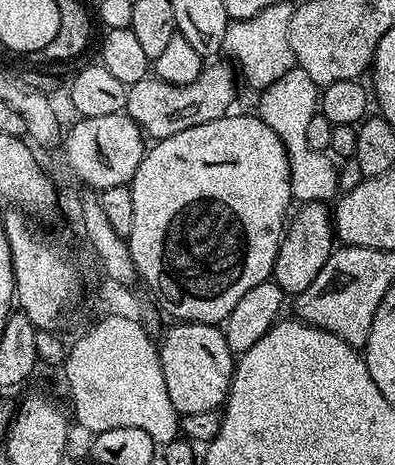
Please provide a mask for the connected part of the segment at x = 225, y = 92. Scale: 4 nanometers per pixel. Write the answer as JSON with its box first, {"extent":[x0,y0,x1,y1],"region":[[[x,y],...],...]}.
{"extent":[123,63,239,142],"region":[[[228,63],[225,64],[202,67],[199,78],[195,78],[195,82],[187,82],[187,86],[175,86],[171,82],[163,82],[158,76],[147,75],[139,82],[128,85],[123,111],[153,142],[171,138],[171,134],[179,134],[179,130],[218,120],[232,109],[229,107],[237,96],[239,85],[234,69]]]}

